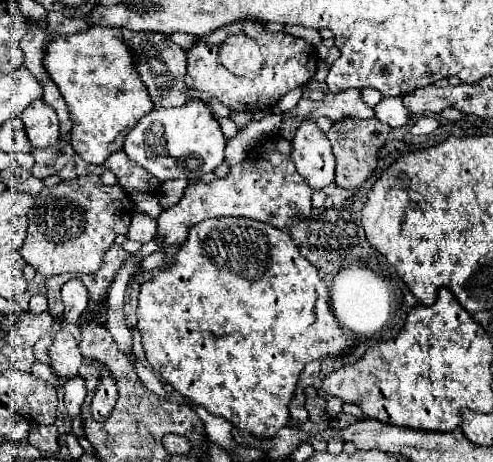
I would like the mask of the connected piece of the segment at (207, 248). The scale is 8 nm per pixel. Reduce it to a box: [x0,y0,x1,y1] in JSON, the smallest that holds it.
[137,217,349,437]

